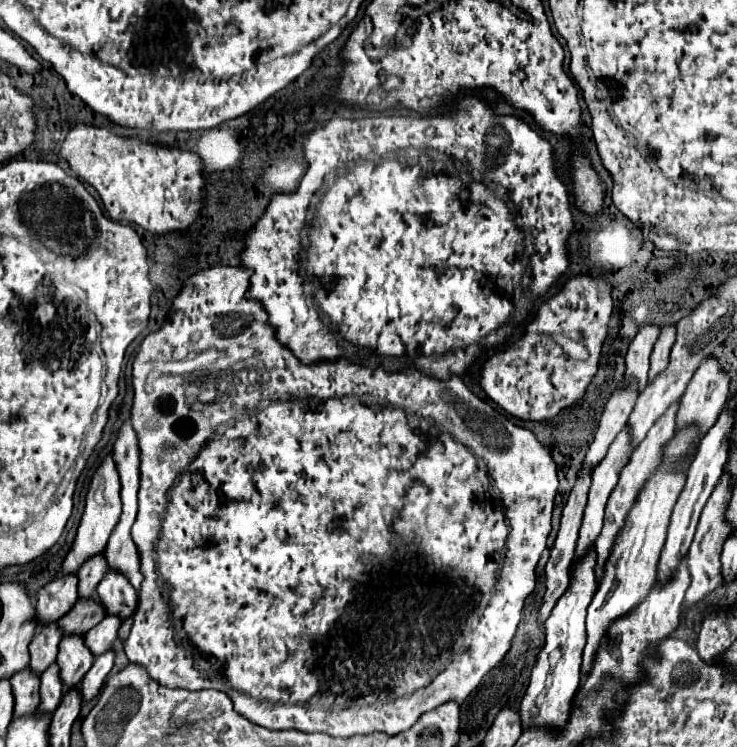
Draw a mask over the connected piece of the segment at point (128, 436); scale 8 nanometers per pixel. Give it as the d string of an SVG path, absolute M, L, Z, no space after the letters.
M125 422L121 426L113 460L119 472L121 486L139 486L139 450L135 444L135 430L131 422Z

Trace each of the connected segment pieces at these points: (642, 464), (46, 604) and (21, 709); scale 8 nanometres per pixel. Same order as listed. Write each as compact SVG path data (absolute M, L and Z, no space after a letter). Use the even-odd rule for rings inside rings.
M679 402L671 404L671 408L667 410L667 414L663 414L663 418L659 418L659 422L655 422L655 426L649 430L649 434L645 436L645 440L639 444L639 450L635 450L627 462L627 466L623 466L621 470L621 476L619 476L619 482L615 486L615 490L611 492L609 496L609 502L607 502L607 508L605 508L605 526L595 542L595 552L597 552L597 566L595 566L595 576L597 576L597 584L601 584L601 578L603 578L603 566L613 550L613 544L615 544L615 538L619 536L619 532L623 530L625 526L625 518L629 514L629 510L633 508L633 504L637 502L637 496L639 492L643 490L645 482L649 480L649 476L653 474L655 466L661 462L661 452L663 452L663 444L667 442L667 438L673 436L673 428L675 428L675 406L679 406Z
M59 574L55 580L51 580L47 586L43 586L37 594L35 604L35 618L41 626L57 622L61 616L65 616L77 602L77 578L75 574Z
M25 670L23 674L15 674L15 678L11 678L11 688L15 698L13 720L31 716L39 704L39 678L31 678L31 672Z

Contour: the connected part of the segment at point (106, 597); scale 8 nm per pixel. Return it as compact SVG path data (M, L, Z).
M109 570L99 582L97 600L105 608L105 614L119 616L121 620L131 618L137 608L135 588L123 578L123 574L115 574L113 570Z

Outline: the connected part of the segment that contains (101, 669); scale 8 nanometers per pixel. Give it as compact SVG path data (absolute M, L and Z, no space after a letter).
M113 652L103 654L103 658L95 658L91 670L85 674L85 678L81 682L81 688L79 688L79 694L81 694L83 702L89 702L89 700L93 700L99 694L107 674L113 668L113 658L115 658Z

